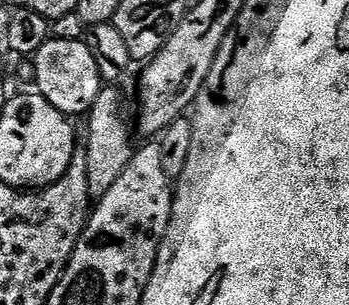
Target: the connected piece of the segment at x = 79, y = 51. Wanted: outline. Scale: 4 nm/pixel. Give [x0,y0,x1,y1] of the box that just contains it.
[31,37,103,115]

